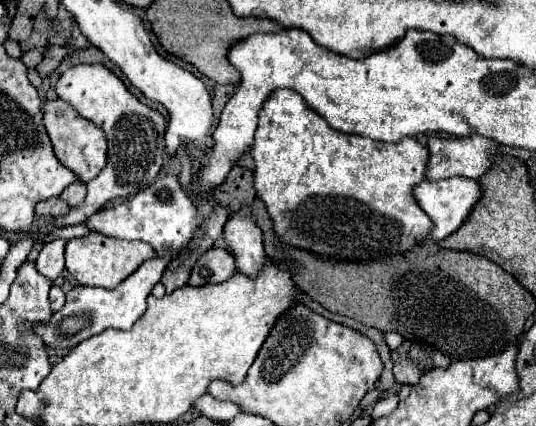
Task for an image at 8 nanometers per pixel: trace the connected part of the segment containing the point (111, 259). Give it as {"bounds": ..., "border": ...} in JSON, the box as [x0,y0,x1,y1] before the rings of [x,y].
{"bounds":[65,232,155,290],"border":[[[97,232],[89,236],[67,240],[65,246],[65,268],[67,272],[81,284],[81,286],[99,286],[113,290],[117,288],[127,276],[131,276],[145,260],[155,258],[155,250],[145,242],[125,242],[119,238],[109,238]]]}

